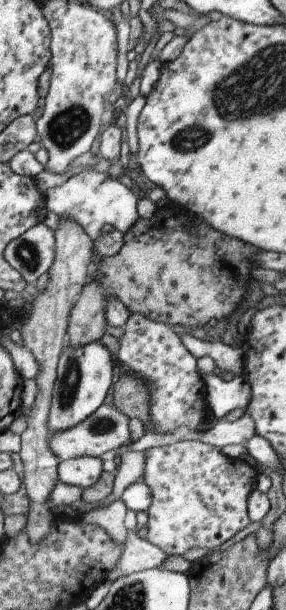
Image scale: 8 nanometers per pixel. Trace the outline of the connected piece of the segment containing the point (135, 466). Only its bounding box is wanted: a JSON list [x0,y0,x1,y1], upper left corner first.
[99,445,144,507]

